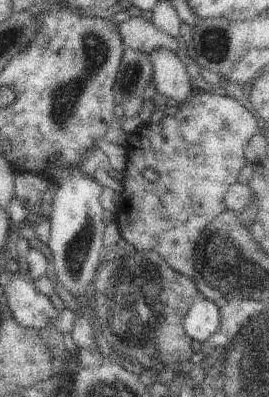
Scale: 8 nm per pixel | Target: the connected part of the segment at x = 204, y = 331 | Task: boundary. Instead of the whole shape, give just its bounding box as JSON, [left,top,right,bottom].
[185,294,223,345]

